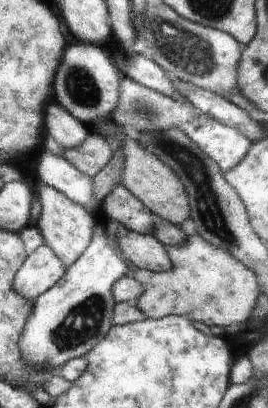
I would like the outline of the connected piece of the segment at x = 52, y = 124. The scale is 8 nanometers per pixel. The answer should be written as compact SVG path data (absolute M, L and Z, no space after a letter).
M56 101L49 105L45 113L47 133L56 139L60 147L79 148L79 145L87 138L89 129L81 121L78 121L62 104Z

